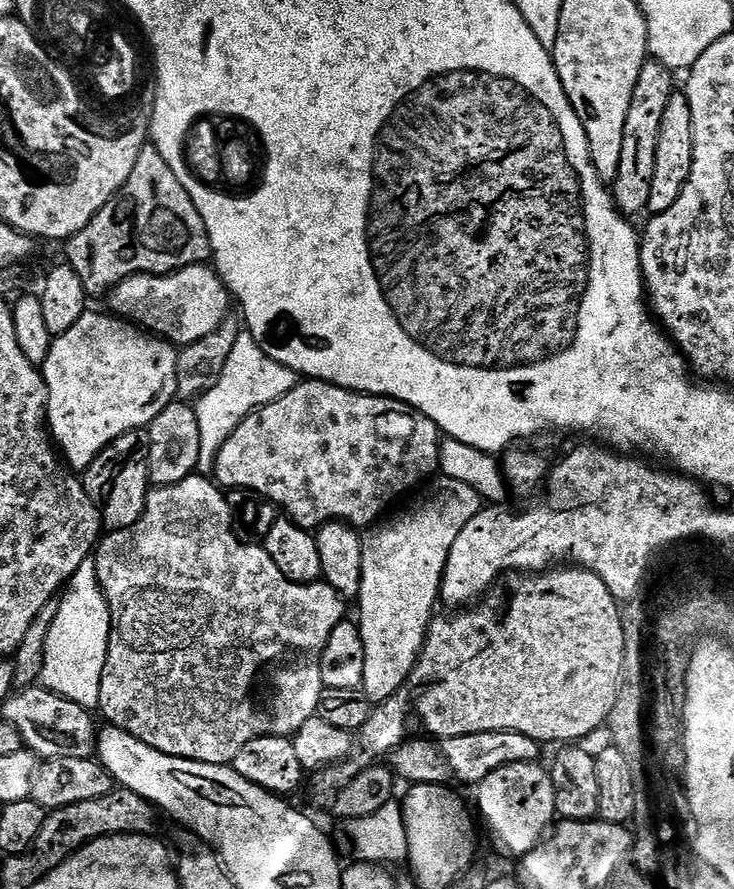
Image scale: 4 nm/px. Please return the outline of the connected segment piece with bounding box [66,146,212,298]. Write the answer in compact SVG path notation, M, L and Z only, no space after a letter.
M146 146L138 154L138 162L134 162L134 170L130 178L122 186L122 190L94 218L77 236L66 241L68 256L66 263L82 278L82 286L86 286L89 297L107 297L113 288L132 276L148 273L152 276L167 276L182 268L192 265L203 265L211 257L212 247L206 230L206 222L202 222L202 214L198 214L198 206L186 194L186 186L178 182L174 170L166 166L166 158L158 154L158 150Z

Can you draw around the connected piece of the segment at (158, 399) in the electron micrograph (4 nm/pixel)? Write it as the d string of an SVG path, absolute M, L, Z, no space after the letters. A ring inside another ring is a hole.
M95 310L85 312L82 318L78 318L78 322L74 322L74 326L70 326L70 330L66 330L66 334L53 339L50 354L42 366L42 375L48 387L48 431L68 467L80 474L87 472L94 458L98 458L98 454L106 446L110 446L122 434L147 429L148 425L154 422L154 418L158 418L158 414L162 414L162 410L166 410L166 406L177 399L178 358L180 357L177 346L115 314L107 315L103 316Z

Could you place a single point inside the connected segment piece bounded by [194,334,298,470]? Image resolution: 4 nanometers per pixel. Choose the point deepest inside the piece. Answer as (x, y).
(252, 379)

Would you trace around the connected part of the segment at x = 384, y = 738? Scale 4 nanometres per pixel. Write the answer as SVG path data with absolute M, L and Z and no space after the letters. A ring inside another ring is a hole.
M564 566L560 568L554 568L549 571L545 571L543 573L537 574L527 574L527 573L519 573L514 572L510 575L501 577L490 590L487 591L487 594L481 599L481 602L478 605L469 607L468 609L459 611L455 613L453 619L450 619L446 616L437 615L428 628L428 636L424 640L423 649L420 651L419 658L416 660L414 670L408 675L408 680L406 684L399 688L389 700L385 700L383 704L377 704L373 707L372 713L370 714L370 718L366 721L366 726L362 726L358 733L358 748L364 751L365 761L368 762L376 762L379 756L388 756L395 753L401 745L405 743L405 741L413 736L425 736L433 739L441 739L441 738L450 738L450 737L464 737L465 735L472 735L478 733L489 733L490 731L506 731L512 733L520 733L524 734L524 736L528 736L528 738L534 739L534 741L539 742L541 744L547 745L552 742L558 742L557 744L574 744L576 740L580 740L582 738L588 737L590 734L594 733L599 727L600 729L607 723L608 718L614 709L614 705L616 705L616 700L618 700L619 690L621 689L622 684L622 676L623 676L623 664L625 658L625 636L623 630L623 620L620 604L617 602L615 597L612 595L610 590L608 590L608 586L604 583L604 580L600 578L600 576L590 570L586 570L585 568L575 567L575 566Z

